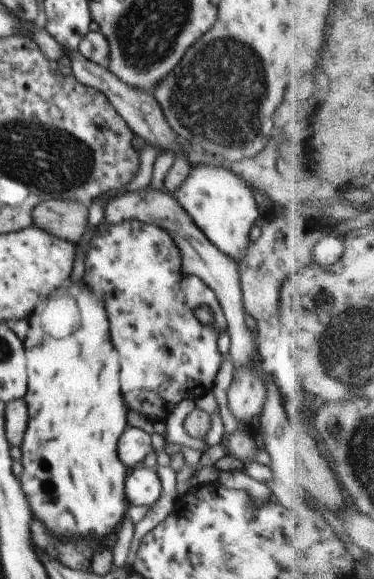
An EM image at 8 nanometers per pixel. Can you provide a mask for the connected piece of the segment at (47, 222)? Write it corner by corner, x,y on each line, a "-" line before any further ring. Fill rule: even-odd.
52,199
34,207
32,218
39,229
76,245
88,227
88,207
81,202

